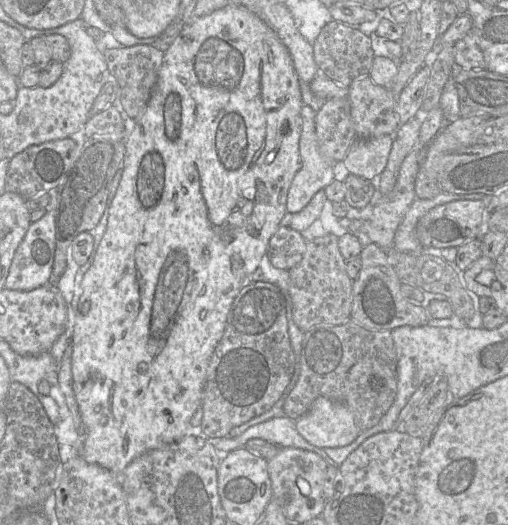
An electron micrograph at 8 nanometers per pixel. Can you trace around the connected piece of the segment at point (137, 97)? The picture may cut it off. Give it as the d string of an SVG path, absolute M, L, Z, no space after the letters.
M135 45L106 50L104 59L114 80L107 82L100 90L92 105L92 114L114 106L118 98L119 105L129 117L141 116L157 83L163 57L164 52L152 45Z

